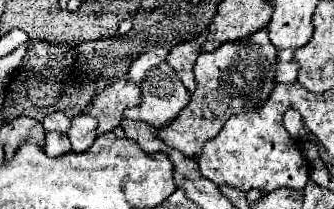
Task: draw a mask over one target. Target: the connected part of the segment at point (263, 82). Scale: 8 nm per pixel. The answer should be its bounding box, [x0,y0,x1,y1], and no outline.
[157,28,277,156]

